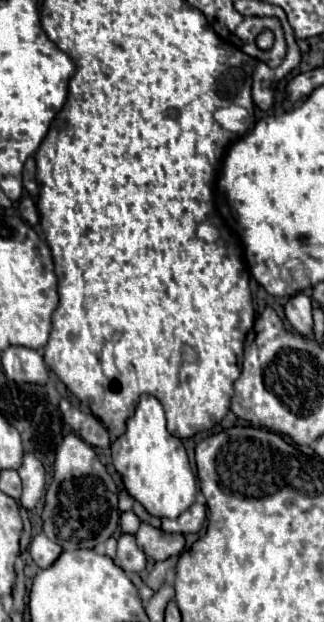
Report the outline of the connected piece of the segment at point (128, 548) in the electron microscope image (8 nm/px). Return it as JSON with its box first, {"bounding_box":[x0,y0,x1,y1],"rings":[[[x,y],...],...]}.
{"bounding_box":[118,535,146,573],"rings":[[[122,535],[118,539],[118,565],[126,573],[140,573],[146,567],[146,555],[138,549],[132,535]]]}

